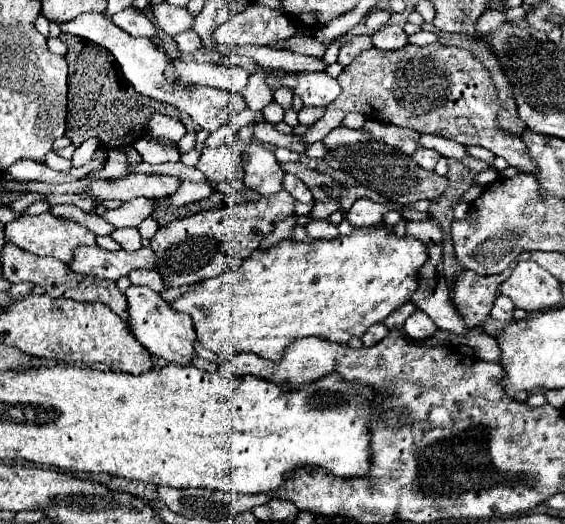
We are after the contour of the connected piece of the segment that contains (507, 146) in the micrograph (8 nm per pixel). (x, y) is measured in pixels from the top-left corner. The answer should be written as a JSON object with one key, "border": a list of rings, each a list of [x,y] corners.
{"border":[[[409,43],[395,51],[371,47],[357,55],[351,65],[343,69],[337,81],[343,91],[327,107],[325,115],[309,127],[309,133],[303,137],[309,145],[325,139],[325,135],[335,129],[347,113],[361,111],[375,121],[393,123],[419,133],[443,135],[445,139],[453,139],[461,145],[481,145],[519,171],[535,171],[535,163],[527,155],[523,141],[497,123],[501,101],[489,71],[465,49],[441,43],[425,47]]]}

